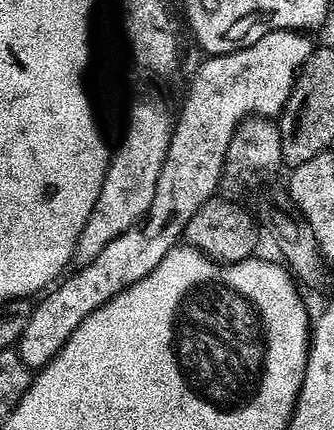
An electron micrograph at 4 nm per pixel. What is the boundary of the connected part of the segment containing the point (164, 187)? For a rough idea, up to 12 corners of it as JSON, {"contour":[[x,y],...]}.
{"contour":[[299,30],[203,58],[147,215],[32,307],[21,362],[141,282],[216,195],[240,122],[283,111]]}

